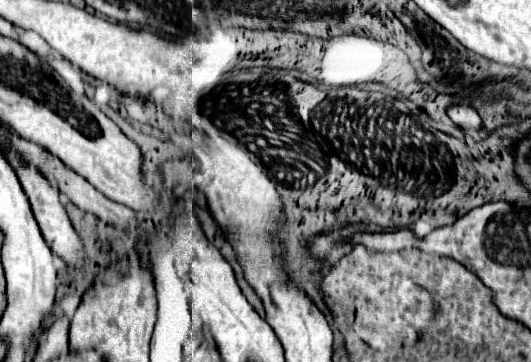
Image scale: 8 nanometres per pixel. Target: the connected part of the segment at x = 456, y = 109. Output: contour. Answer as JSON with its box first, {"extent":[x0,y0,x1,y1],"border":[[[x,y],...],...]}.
{"extent":[447,103,481,129],"border":[[[453,103],[447,107],[447,115],[453,123],[457,123],[461,127],[475,127],[475,129],[481,127],[481,117],[477,115],[477,111],[471,105]]]}

